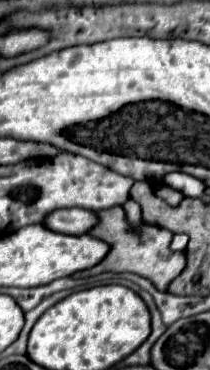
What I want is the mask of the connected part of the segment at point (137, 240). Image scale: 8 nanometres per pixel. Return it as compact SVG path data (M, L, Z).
M111 207L107 211L99 211L97 215L99 215L99 223L91 229L91 235L107 241L111 245L111 251L93 269L85 269L73 277L91 277L91 275L99 275L105 271L137 273L137 275L149 279L151 283L155 283L155 287L159 291L167 291L169 283L185 269L185 253L173 253L169 249L173 233L163 229L163 227L147 225L147 223L141 223L139 227L131 227L127 217L125 217L123 207Z

